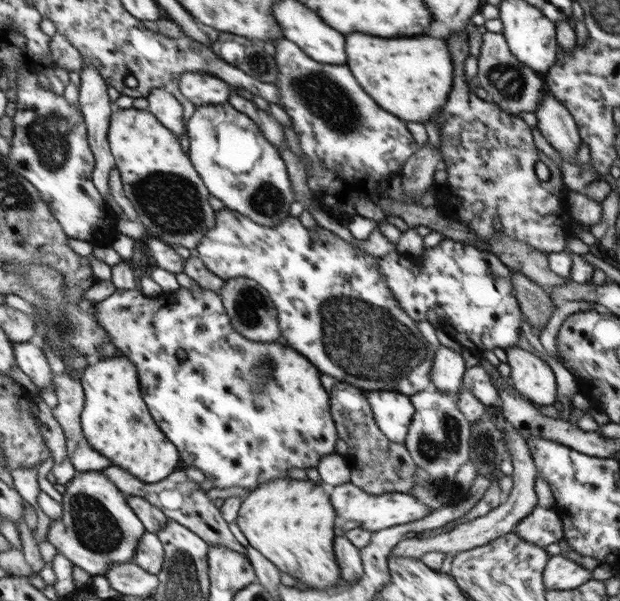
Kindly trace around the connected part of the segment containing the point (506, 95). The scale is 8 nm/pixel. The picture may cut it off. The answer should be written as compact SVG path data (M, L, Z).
M487 31L482 36L482 47L478 59L478 85L486 90L489 100L496 103L503 111L518 116L520 112L535 112L538 108L545 81L529 66L520 63L512 55L503 34Z

